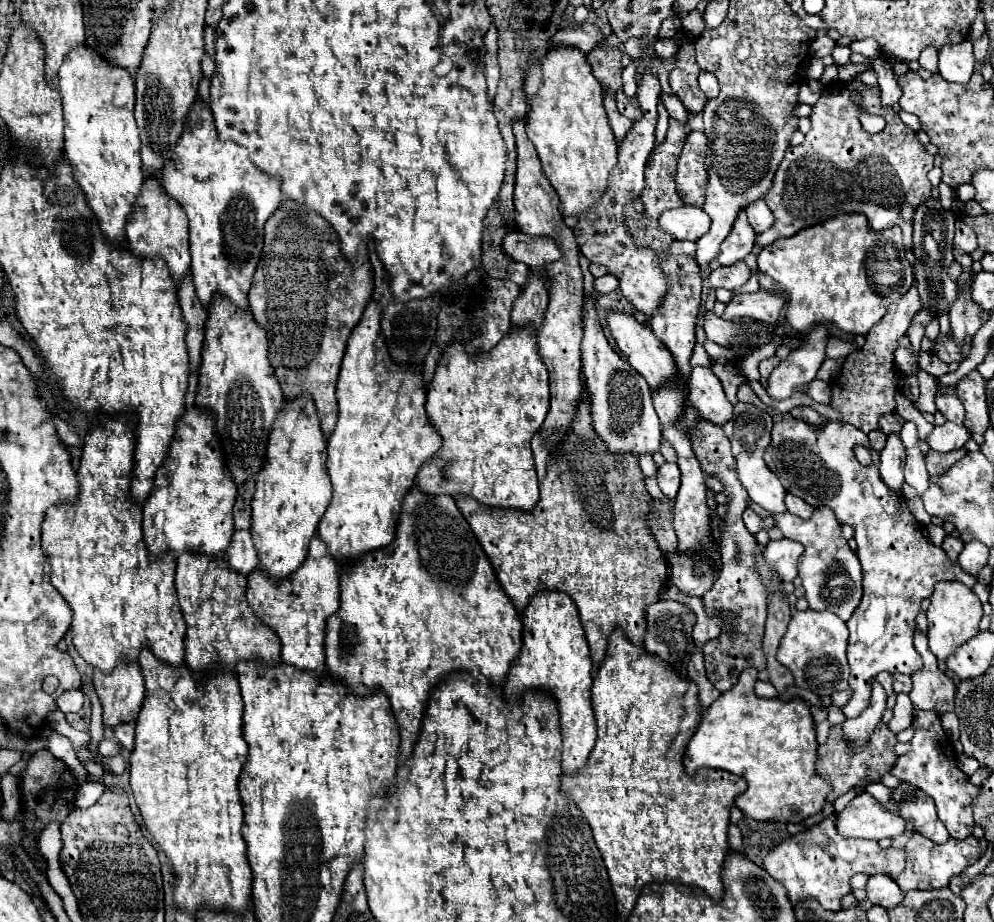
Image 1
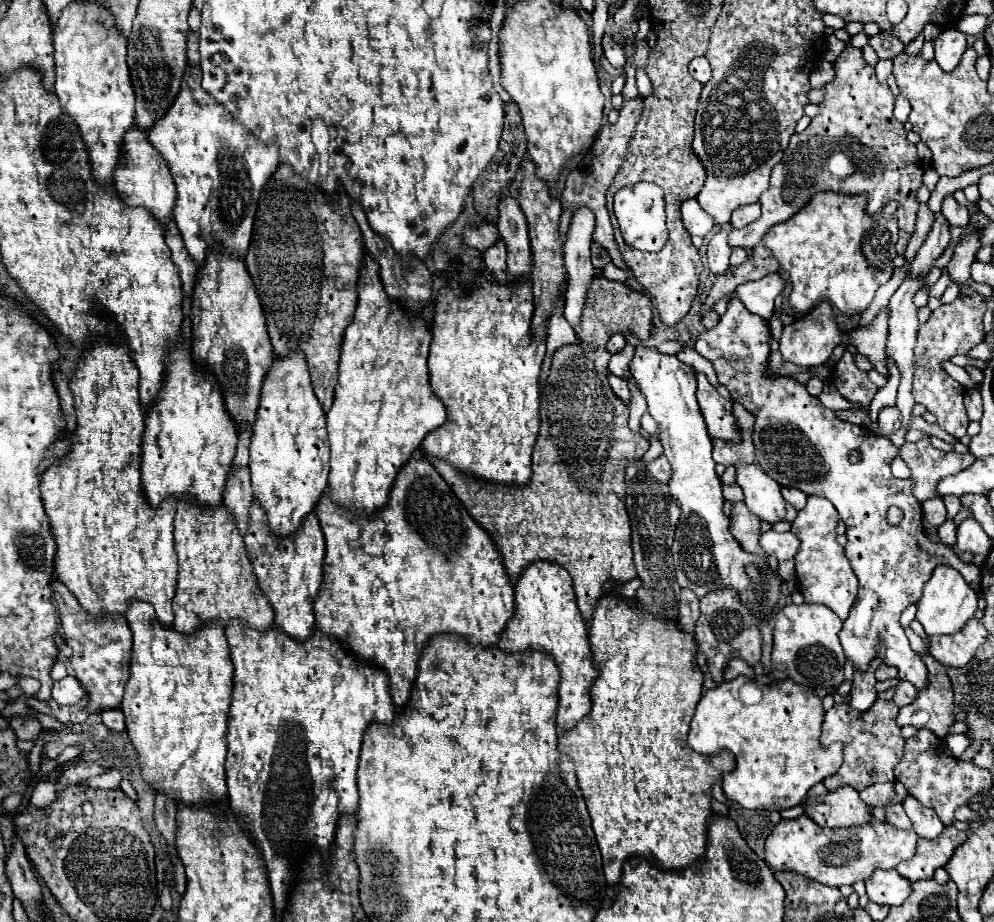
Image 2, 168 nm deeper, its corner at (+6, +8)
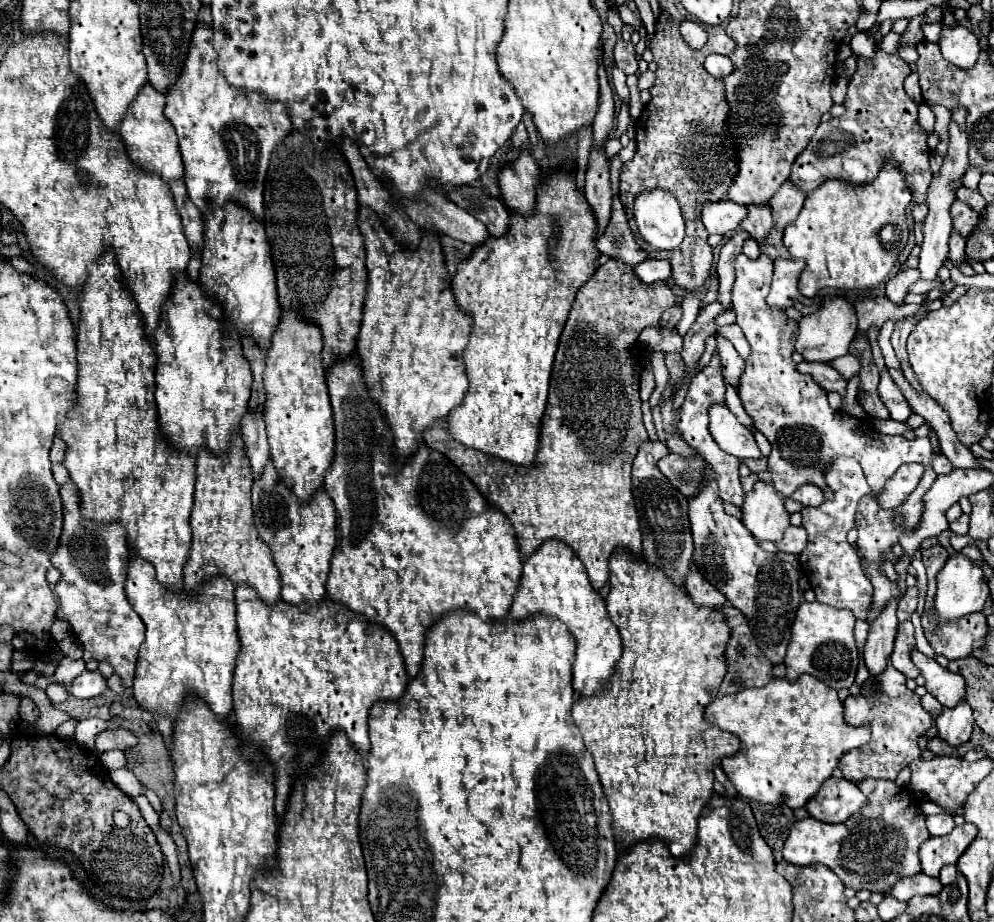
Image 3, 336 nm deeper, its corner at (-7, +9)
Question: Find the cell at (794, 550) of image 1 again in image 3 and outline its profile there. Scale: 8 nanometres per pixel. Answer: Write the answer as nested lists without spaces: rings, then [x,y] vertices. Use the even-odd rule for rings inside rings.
[[[788,526],[784,532],[784,538],[776,544],[780,552],[792,552],[792,554],[800,554],[806,548],[806,530],[800,526]]]

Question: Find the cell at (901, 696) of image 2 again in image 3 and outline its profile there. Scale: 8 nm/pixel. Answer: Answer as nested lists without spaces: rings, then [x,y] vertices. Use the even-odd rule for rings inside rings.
[[[930,694],[922,696],[922,708],[924,708],[932,718],[936,718],[936,716],[942,714],[942,704],[938,704],[938,700],[934,700],[934,696],[930,696]]]

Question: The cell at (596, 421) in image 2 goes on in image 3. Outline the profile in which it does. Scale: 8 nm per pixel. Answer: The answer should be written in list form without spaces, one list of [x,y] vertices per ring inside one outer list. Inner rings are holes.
[[[608,260],[602,264],[596,274],[578,290],[560,336],[552,368],[548,404],[540,426],[540,448],[532,466],[506,464],[504,460],[498,460],[490,454],[456,444],[446,430],[446,422],[430,426],[422,434],[424,442],[432,450],[448,456],[478,486],[484,498],[510,518],[520,540],[522,556],[530,556],[548,538],[560,538],[586,566],[594,590],[600,590],[608,582],[608,558],[614,548],[630,548],[634,554],[640,554],[642,550],[638,514],[634,508],[630,482],[632,460],[638,452],[638,446],[648,438],[642,424],[642,400],[638,396],[638,380],[644,368],[642,358],[638,358],[644,356],[638,336],[648,326],[658,328],[662,312],[670,306],[674,306],[674,294],[668,282],[644,284],[634,274],[634,268],[620,260]]]

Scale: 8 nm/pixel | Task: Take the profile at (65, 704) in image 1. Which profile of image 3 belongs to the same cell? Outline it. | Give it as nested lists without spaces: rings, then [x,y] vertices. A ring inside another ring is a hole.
[[[84,670],[70,686],[72,696],[76,698],[94,698],[106,690],[106,678],[98,670]]]

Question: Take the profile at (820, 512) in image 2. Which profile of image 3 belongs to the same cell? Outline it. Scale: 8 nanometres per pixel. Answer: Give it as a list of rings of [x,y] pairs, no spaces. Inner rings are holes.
[[[838,456],[834,460],[836,466],[826,468],[826,484],[834,488],[834,498],[824,500],[824,504],[816,508],[804,508],[802,510],[802,526],[808,532],[808,544],[800,552],[800,566],[804,574],[808,576],[816,600],[824,602],[834,608],[848,608],[854,612],[858,620],[868,620],[868,610],[872,608],[872,584],[864,574],[862,558],[858,552],[848,544],[846,534],[854,526],[854,512],[858,500],[870,492],[864,472],[860,468],[852,468],[852,464],[858,464],[854,458]],[[842,466],[842,468],[838,468]],[[848,466],[848,468],[846,468]],[[828,470],[834,470],[834,474],[828,474]],[[838,488],[838,492],[836,492]]]

